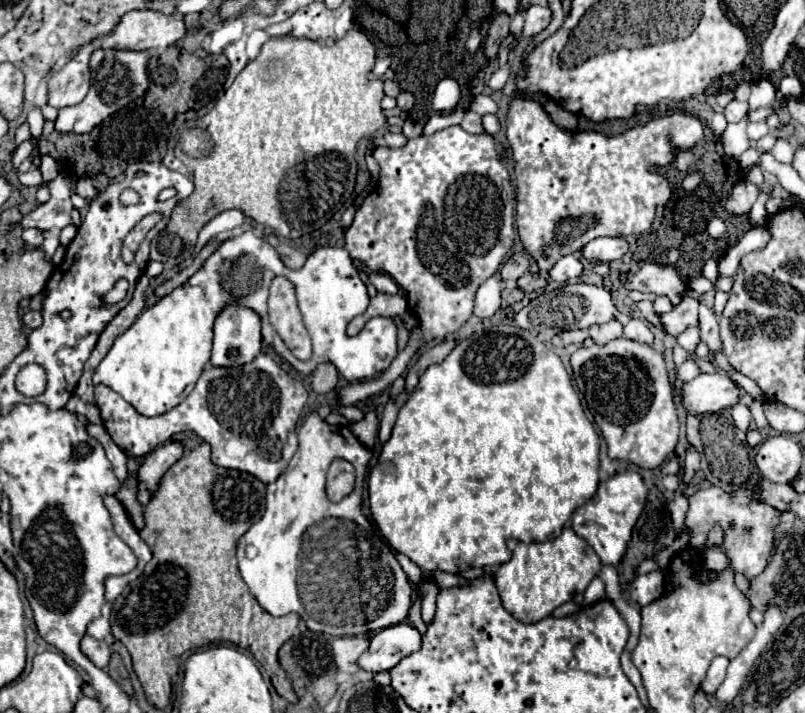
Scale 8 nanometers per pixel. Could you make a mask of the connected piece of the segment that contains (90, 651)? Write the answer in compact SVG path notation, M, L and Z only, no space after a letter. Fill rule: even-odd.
M85 634L81 640L81 650L95 666L99 666L103 670L107 668L109 658L111 658L111 648L103 640L97 640L97 638Z

